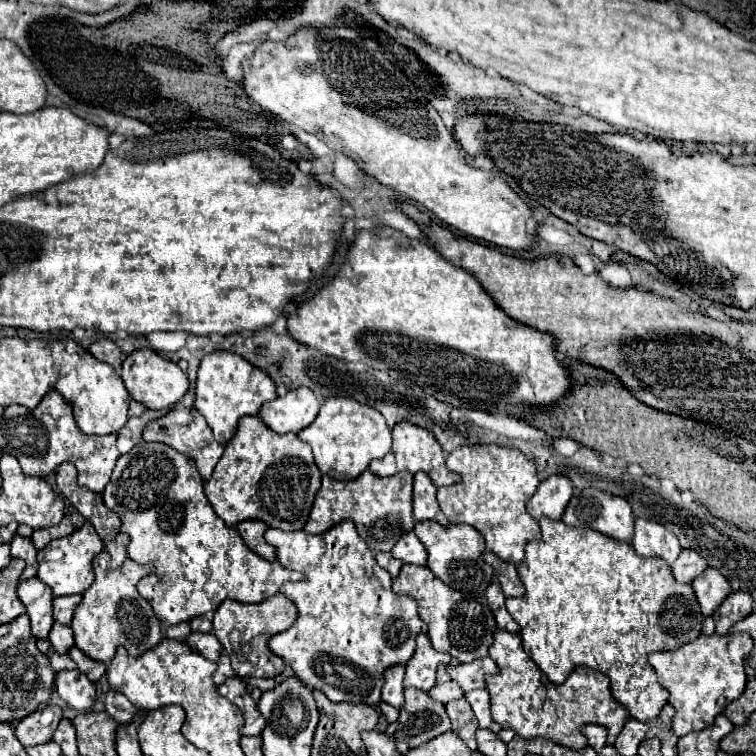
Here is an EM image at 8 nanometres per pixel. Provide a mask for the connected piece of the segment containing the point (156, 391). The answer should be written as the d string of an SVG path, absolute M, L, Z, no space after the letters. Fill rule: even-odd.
M149 348L135 350L123 360L121 378L123 378L123 384L129 390L131 398L145 404L151 410L163 410L163 408L177 404L189 388L187 374L173 360L167 360L167 358L163 358L161 354L157 354Z

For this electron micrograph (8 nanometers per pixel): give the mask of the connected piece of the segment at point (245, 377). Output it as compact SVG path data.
M217 350L217 352L207 354L199 364L197 388L195 388L195 408L207 420L219 444L227 444L233 438L239 418L257 416L263 402L269 402L275 396L277 394L275 394L273 380L265 376L259 368L251 366L239 354Z

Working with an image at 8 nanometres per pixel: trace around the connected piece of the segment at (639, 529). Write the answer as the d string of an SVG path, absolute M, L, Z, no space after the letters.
M639 518L635 522L635 534L631 544L639 556L661 556L669 564L673 564L681 552L675 534L671 534L661 522L645 518Z

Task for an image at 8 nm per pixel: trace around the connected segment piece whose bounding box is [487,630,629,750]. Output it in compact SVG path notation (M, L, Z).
M495 630L495 640L491 644L489 656L499 668L495 676L487 678L493 720L499 722L503 728L515 730L521 738L541 736L561 746L571 746L579 750L581 746L587 746L587 738L581 734L581 726L599 724L609 730L613 744L625 720L629 718L627 708L623 708L611 696L609 678L603 672L587 666L577 666L563 684L551 684L551 680L545 678L539 666L523 650L519 634Z

